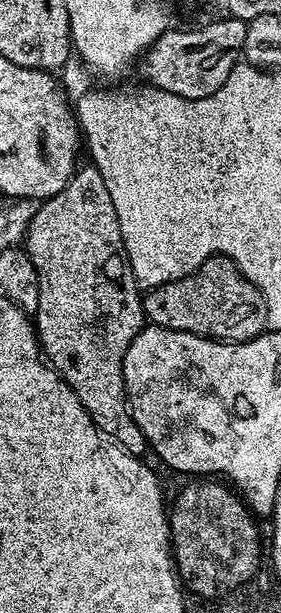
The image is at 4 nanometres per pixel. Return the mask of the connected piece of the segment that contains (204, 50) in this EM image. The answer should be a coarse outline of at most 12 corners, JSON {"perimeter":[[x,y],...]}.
{"perimeter":[[229,16],[168,32],[142,55],[153,89],[212,96],[243,57]]}

